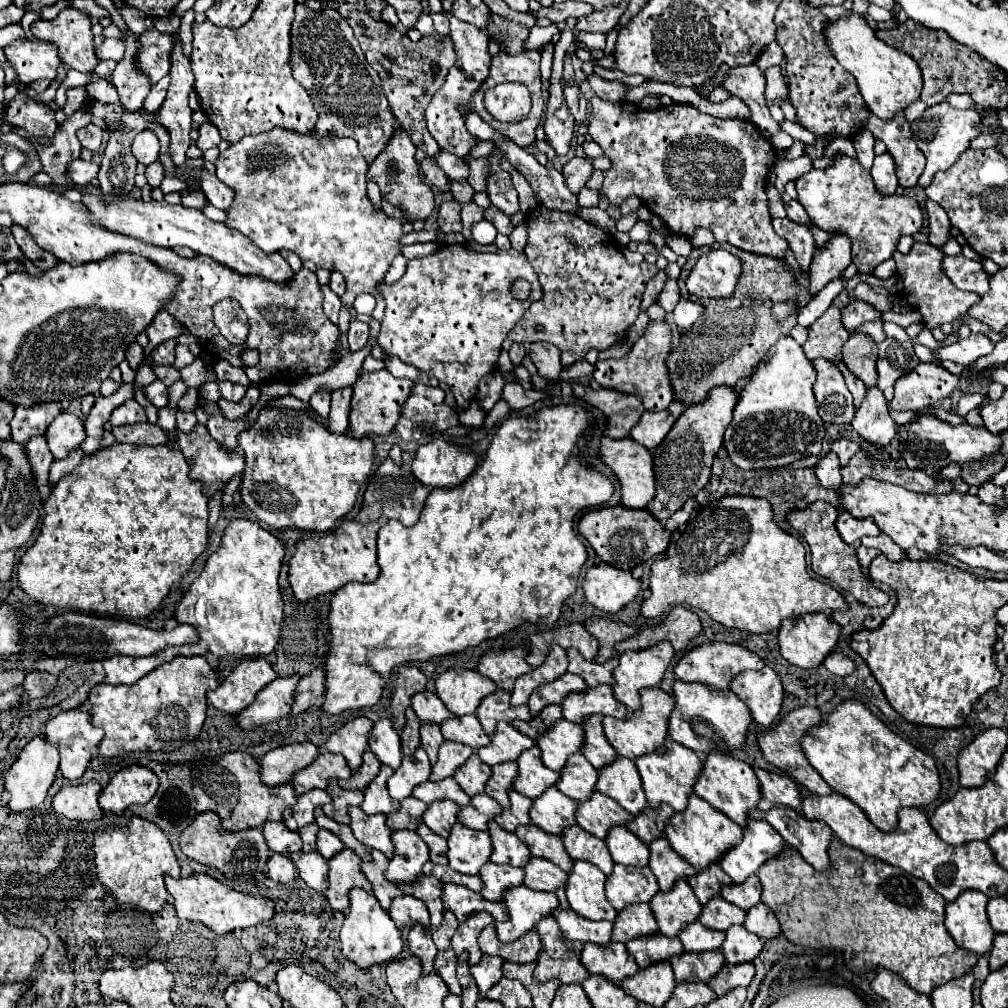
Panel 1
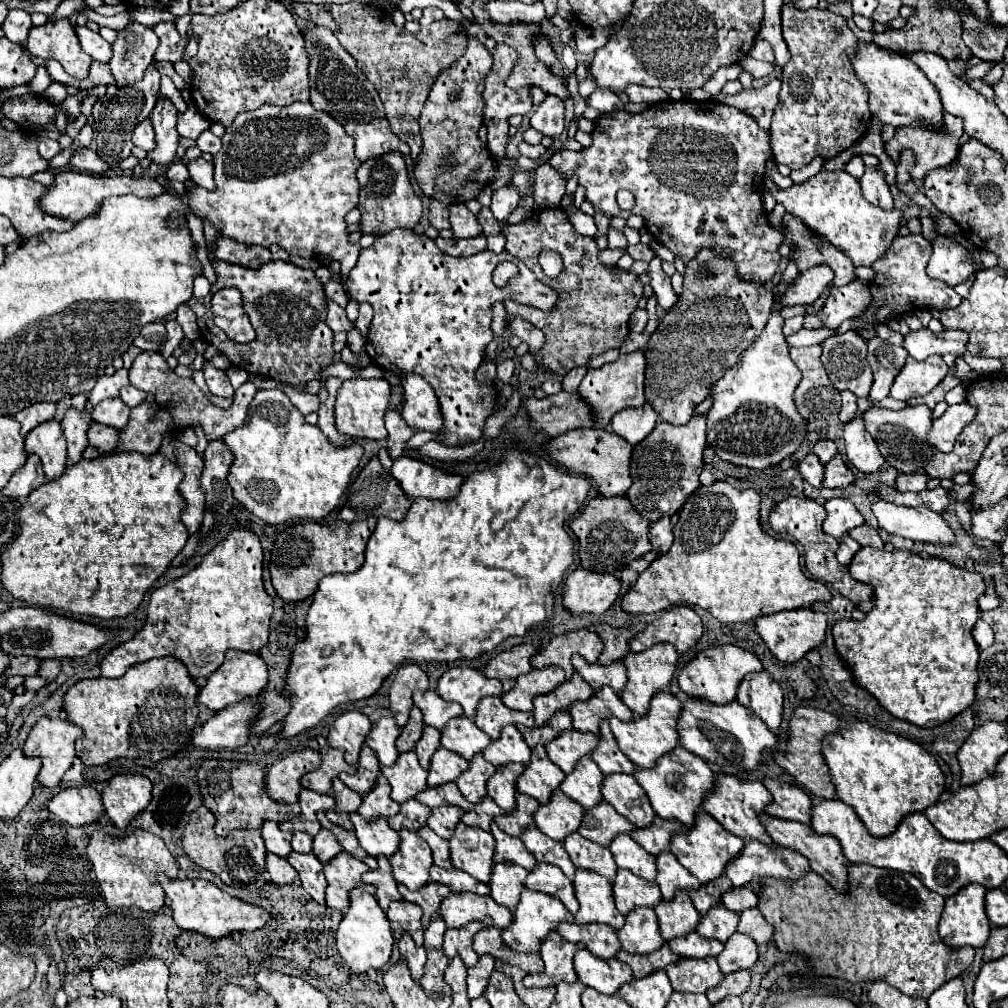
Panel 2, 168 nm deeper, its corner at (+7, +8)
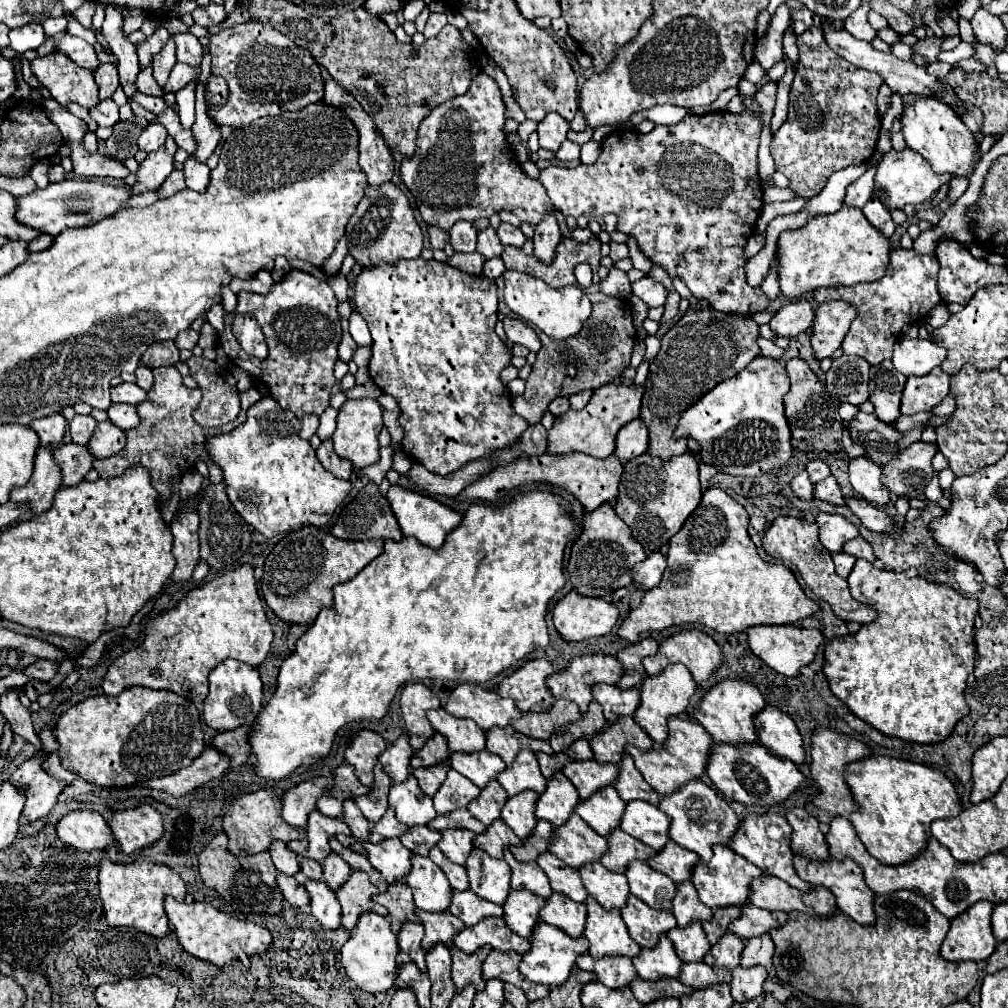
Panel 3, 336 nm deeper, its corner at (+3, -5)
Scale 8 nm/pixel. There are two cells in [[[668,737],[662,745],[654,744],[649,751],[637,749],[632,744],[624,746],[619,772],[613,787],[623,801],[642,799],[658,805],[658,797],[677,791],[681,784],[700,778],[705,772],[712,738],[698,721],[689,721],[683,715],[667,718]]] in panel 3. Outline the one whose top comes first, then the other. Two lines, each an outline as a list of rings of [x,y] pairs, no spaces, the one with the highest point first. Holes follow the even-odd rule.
[[[683,715],[667,718],[668,737],[662,745],[654,744],[649,751],[637,749],[632,744],[624,746],[624,752],[631,755],[635,768],[639,770],[646,783],[659,796],[677,791],[681,784],[690,779],[700,778],[705,772],[712,738],[698,721],[689,721]]]
[[[623,752],[618,767],[619,772],[612,785],[623,801],[642,799],[642,801],[658,805],[659,795],[649,786],[649,783],[645,782],[639,770],[635,768],[631,755]]]

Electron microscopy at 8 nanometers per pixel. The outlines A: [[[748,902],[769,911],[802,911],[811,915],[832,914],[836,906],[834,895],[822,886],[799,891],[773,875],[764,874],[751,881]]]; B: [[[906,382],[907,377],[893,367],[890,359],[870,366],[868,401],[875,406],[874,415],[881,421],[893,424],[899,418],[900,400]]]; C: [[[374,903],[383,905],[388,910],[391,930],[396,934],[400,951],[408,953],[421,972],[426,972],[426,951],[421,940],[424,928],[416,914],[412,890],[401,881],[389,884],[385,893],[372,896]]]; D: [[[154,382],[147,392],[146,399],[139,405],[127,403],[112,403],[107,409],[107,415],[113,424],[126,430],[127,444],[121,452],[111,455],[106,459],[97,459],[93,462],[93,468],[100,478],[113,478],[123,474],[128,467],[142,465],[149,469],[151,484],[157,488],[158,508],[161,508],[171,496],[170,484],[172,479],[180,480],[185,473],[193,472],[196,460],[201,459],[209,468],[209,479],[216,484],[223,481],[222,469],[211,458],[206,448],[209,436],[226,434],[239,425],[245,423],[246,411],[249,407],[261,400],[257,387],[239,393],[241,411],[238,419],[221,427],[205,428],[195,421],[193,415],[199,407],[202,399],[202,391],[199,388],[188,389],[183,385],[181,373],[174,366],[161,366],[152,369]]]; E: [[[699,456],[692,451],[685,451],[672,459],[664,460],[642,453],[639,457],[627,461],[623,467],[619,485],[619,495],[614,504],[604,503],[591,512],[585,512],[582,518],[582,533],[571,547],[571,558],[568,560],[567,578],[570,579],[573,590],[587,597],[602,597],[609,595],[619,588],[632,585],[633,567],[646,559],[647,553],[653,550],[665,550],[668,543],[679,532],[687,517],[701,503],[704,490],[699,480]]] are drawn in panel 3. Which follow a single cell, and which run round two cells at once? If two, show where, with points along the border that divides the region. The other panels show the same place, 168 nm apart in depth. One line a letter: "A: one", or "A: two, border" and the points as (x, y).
A: one
B: one
C: two, border (419, 922), (406, 921), (400, 927), (398, 934)
D: two, border (136, 406), (140, 417), (139, 424), (126, 430)
E: two, border (614, 504), (613, 509), (616, 514), (627, 525), (631, 534), (647, 552)

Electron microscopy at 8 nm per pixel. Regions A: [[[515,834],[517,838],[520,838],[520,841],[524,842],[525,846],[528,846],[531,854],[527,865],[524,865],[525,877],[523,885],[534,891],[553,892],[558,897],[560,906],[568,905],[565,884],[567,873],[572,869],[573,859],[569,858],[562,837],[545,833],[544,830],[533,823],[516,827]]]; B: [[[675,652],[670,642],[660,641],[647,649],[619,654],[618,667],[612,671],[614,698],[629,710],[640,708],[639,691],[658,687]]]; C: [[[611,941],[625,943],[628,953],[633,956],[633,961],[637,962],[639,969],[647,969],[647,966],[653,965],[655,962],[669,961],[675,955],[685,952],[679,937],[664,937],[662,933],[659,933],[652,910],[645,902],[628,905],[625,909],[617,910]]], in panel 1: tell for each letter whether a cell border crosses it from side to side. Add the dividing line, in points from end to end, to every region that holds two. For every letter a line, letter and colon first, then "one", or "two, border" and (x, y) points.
A: two, border (531, 856), (545, 857), (567, 872)
B: one
C: two, border (658, 933), (654, 932), (646, 936), (633, 937), (625, 943)

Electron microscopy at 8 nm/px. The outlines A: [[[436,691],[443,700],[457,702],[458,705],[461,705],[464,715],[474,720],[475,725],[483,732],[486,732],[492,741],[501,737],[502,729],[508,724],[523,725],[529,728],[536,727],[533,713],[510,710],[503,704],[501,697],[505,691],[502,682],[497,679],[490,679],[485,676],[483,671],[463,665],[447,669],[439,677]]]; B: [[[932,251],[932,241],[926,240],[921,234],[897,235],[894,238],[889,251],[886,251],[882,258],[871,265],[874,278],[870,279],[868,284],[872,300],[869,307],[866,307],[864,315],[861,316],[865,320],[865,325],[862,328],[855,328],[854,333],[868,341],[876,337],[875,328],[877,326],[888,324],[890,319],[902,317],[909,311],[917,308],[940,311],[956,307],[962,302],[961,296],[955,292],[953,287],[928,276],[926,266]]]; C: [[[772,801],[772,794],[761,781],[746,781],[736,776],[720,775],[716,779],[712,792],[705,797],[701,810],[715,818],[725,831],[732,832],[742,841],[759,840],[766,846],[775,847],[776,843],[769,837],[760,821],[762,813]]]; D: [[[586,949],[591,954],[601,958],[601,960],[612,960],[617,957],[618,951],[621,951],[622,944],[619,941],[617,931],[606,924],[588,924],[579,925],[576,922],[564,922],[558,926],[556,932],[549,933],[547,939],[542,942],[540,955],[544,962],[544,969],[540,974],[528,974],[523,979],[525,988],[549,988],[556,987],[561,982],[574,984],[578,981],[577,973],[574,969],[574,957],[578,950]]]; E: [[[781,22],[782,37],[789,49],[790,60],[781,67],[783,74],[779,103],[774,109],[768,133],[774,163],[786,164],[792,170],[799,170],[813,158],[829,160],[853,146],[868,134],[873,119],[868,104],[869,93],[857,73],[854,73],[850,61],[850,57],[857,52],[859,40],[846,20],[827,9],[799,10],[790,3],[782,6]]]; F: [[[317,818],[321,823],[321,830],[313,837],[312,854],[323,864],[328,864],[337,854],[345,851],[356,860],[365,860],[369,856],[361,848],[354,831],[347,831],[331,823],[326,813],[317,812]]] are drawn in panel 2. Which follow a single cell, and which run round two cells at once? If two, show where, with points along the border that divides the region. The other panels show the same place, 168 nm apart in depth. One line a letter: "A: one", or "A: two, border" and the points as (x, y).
A: two, border (500, 697), (485, 696), (476, 706), (474, 719)
B: one
C: one
D: two, border (556, 932), (568, 941), (578, 943), (584, 948)
E: one
F: two, border (322, 828), (325, 827), (332, 833), (342, 850)

